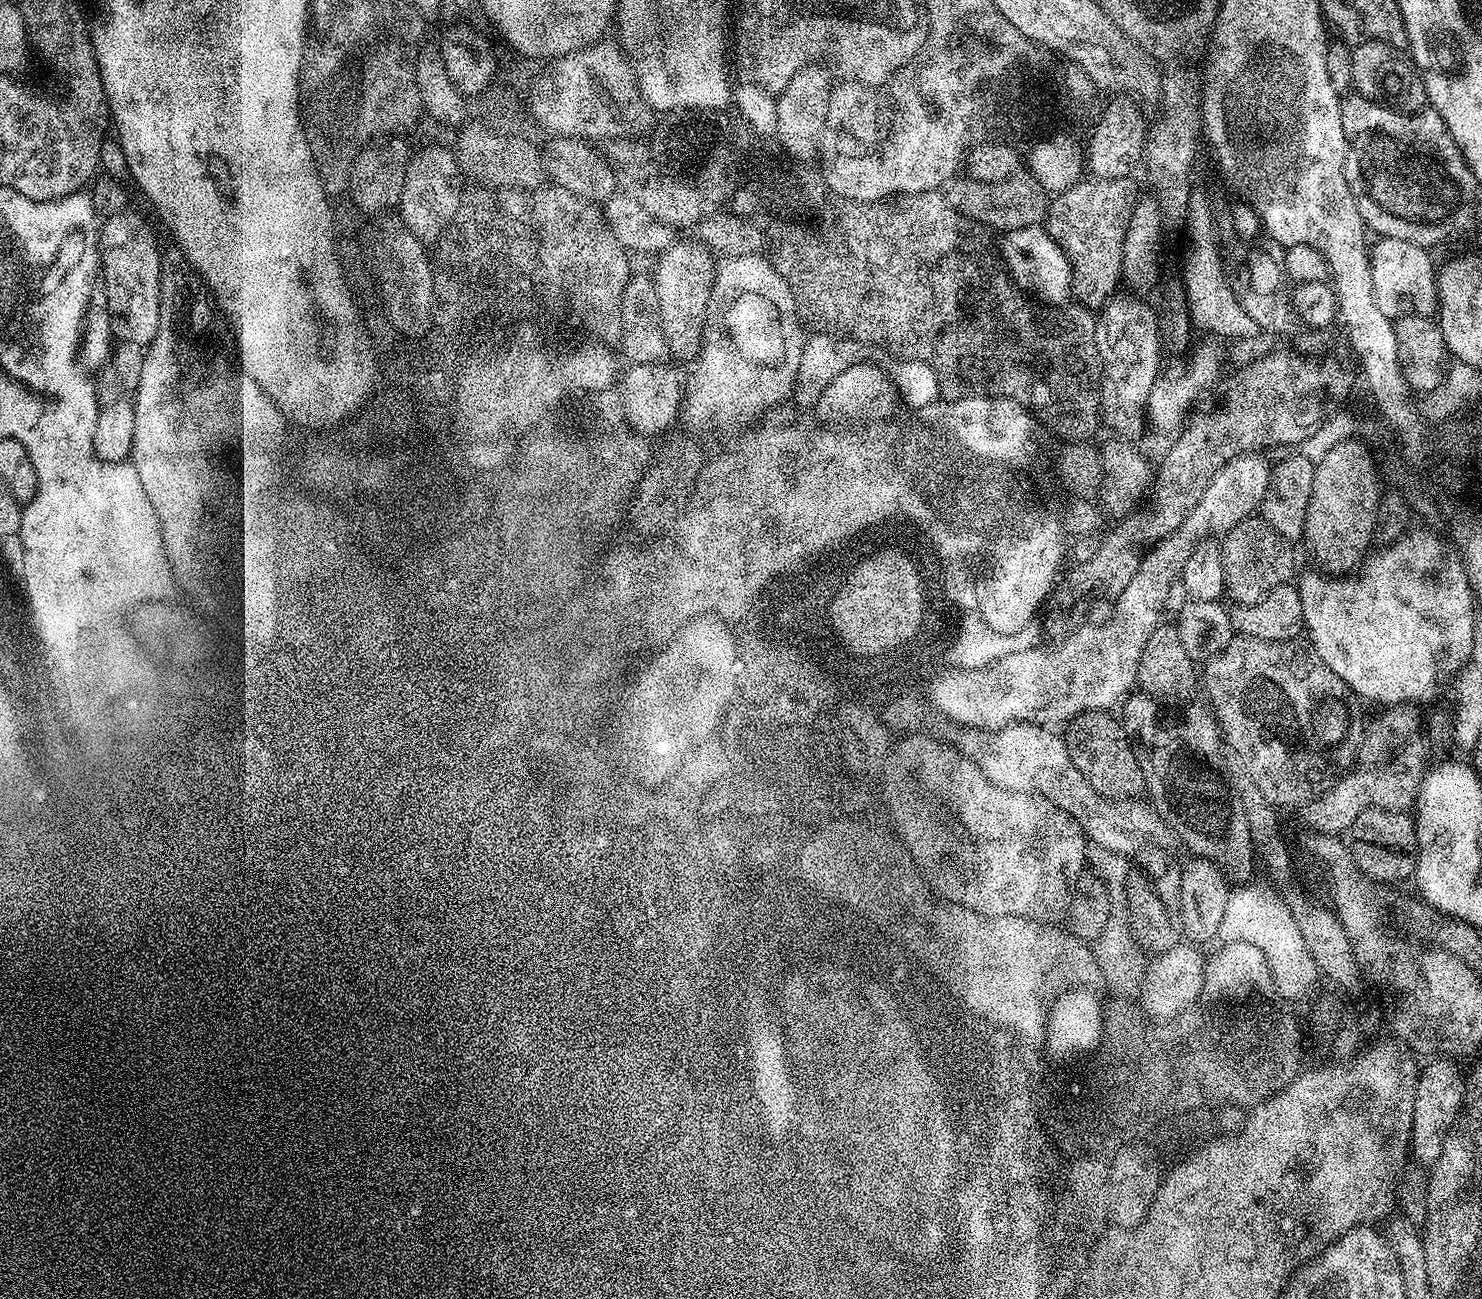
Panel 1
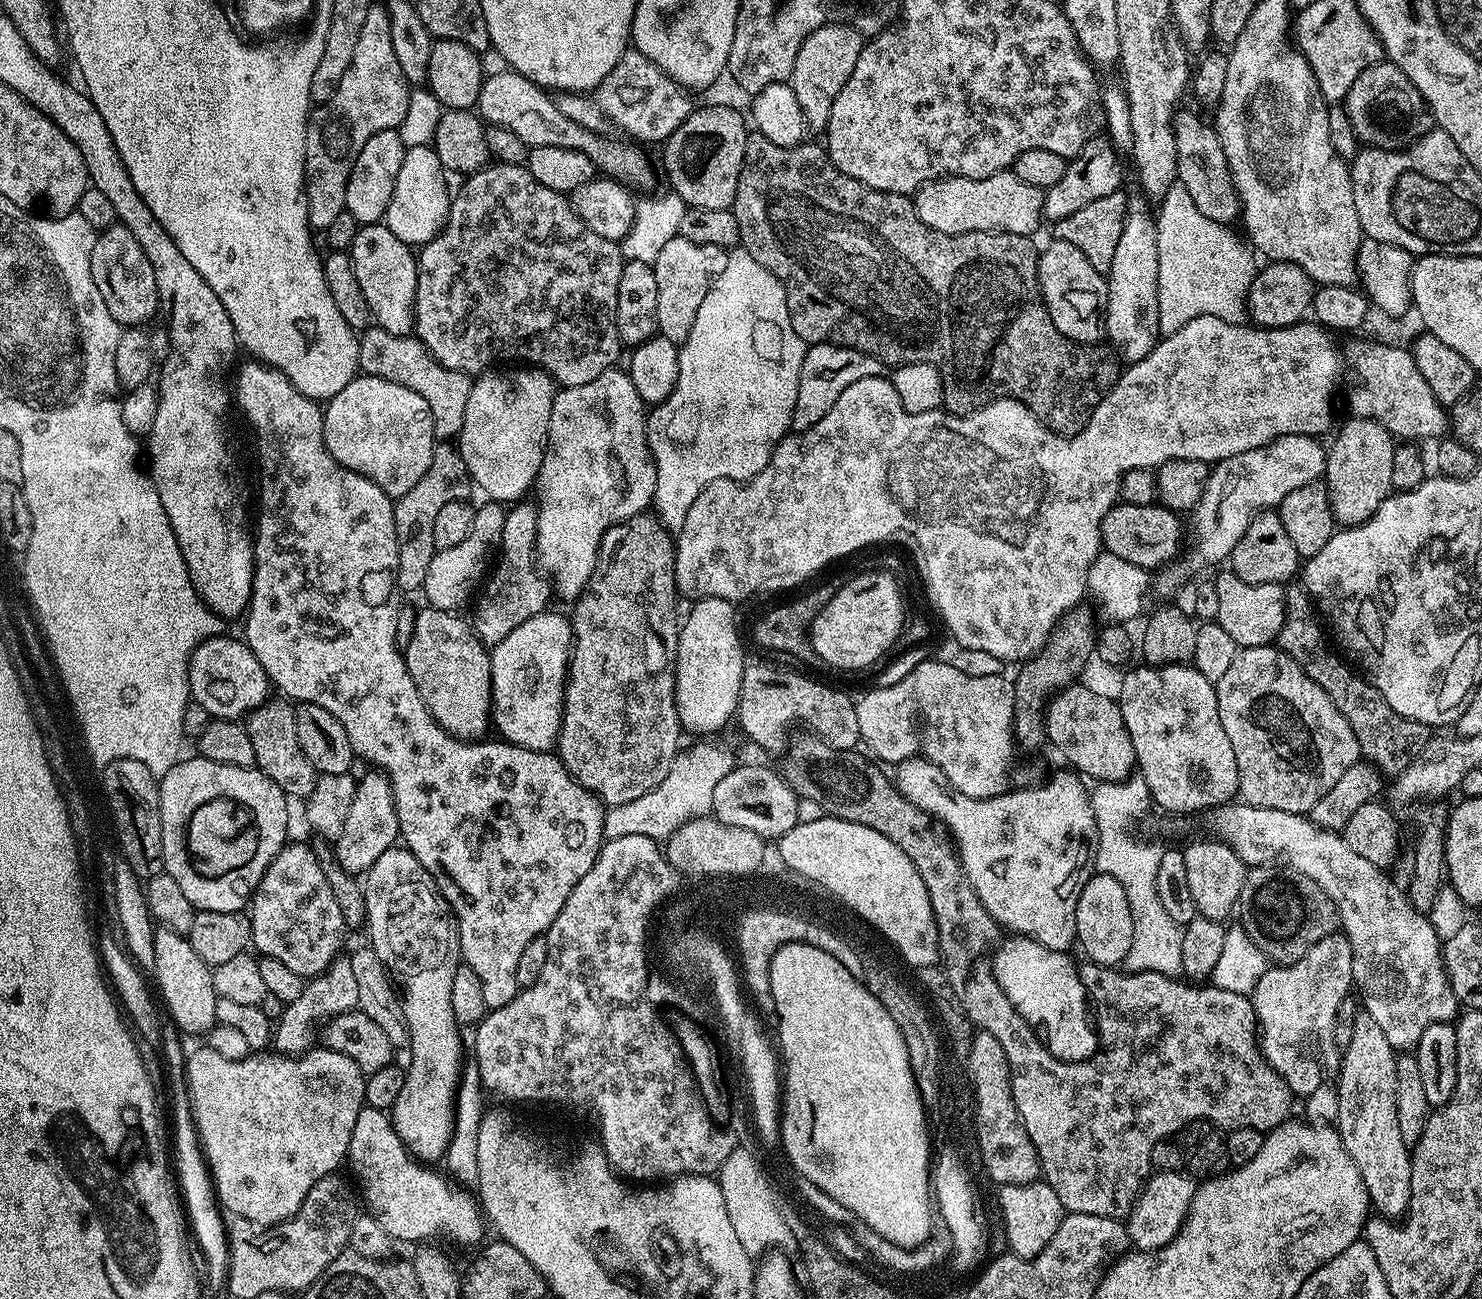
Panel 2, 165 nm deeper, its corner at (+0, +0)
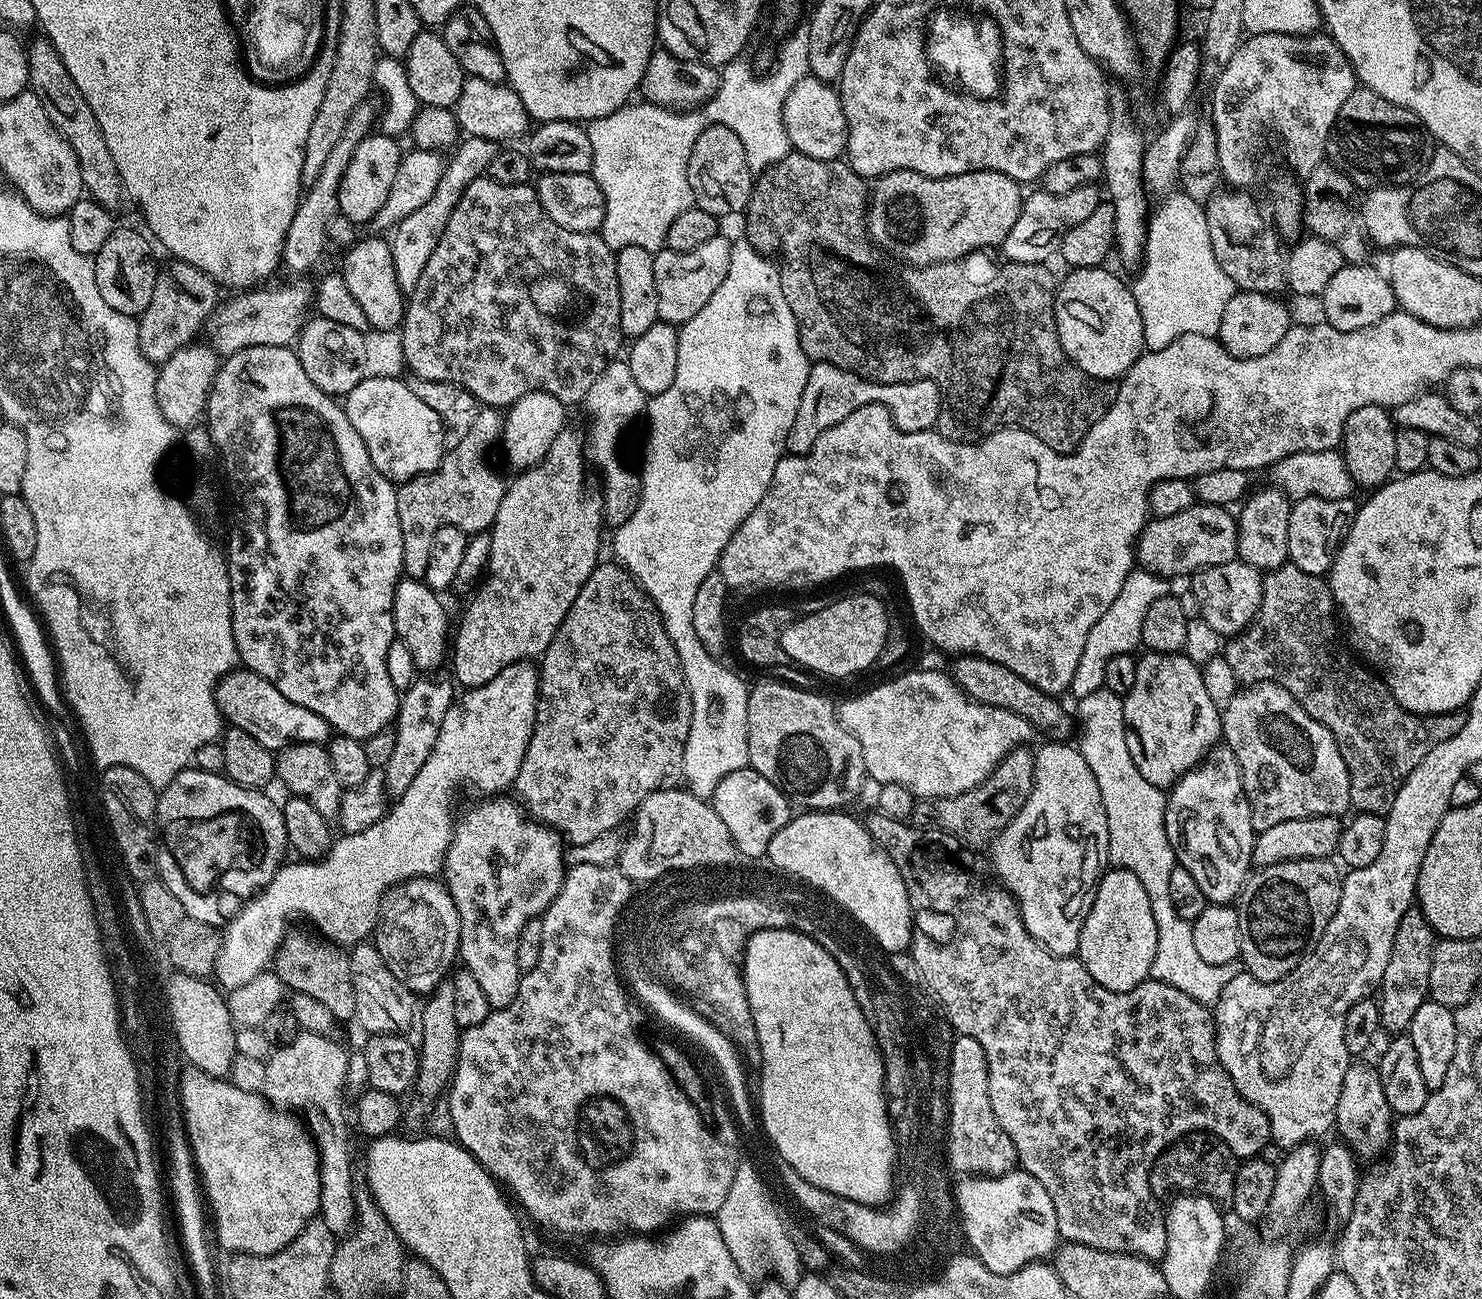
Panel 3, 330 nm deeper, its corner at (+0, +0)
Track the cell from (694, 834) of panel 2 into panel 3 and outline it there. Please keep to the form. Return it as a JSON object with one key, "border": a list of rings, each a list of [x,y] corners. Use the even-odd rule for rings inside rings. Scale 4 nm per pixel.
{"border":[[[680,786],[646,797],[636,807],[631,824],[634,832],[623,837],[620,854],[624,862],[619,865],[630,878],[656,876],[656,872],[676,868],[676,864],[708,864],[732,857],[730,830],[726,830],[726,822],[718,818],[709,801]]]}

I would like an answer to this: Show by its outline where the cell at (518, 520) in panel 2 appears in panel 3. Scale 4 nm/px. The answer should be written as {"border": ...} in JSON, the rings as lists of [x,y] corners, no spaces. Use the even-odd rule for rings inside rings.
{"border":[[[565,426],[558,438],[554,438],[550,450],[546,450],[546,458],[542,458],[542,462],[532,468],[523,469],[517,475],[520,477],[505,487],[502,506],[498,506],[492,518],[492,541],[486,575],[475,589],[476,597],[469,602],[468,609],[464,612],[460,630],[456,634],[456,649],[453,652],[451,649],[450,652],[451,675],[459,687],[461,684],[461,689],[482,686],[490,682],[490,678],[498,678],[498,674],[502,674],[506,666],[543,656],[558,626],[562,626],[562,618],[570,614],[570,606],[574,606],[578,590],[586,586],[586,578],[590,578],[590,574],[596,569],[601,559],[600,524],[602,525],[604,501],[599,491],[591,492],[588,489],[584,464],[586,465],[585,433],[572,426]]]}

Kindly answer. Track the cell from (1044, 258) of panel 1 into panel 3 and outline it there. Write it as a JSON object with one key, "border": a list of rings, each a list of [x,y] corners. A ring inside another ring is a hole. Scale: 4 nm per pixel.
{"border":[[[1104,266],[1073,268],[1067,273],[1069,276],[1065,280],[1059,281],[1056,290],[1056,329],[1062,342],[1062,350],[1066,350],[1074,366],[1078,366],[1095,380],[1116,382],[1134,366],[1139,356],[1144,355],[1146,347],[1142,314],[1135,302],[1133,289],[1127,283],[1124,285],[1114,273],[1107,272],[1106,269]]]}

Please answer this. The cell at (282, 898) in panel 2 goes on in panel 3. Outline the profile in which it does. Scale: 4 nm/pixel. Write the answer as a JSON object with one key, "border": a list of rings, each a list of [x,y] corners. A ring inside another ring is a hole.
{"border":[[[295,930],[285,935],[280,948],[276,951],[274,961],[276,975],[284,984],[285,989],[310,994],[310,998],[322,1002],[337,1022],[355,1021],[354,982],[350,974],[348,952],[339,944],[312,936],[307,936],[304,932],[295,932]]]}

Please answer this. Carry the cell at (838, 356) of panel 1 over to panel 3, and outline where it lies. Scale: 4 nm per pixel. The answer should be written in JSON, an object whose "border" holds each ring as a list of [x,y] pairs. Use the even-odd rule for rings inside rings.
{"border":[[[813,363],[808,370],[806,390],[802,390],[798,414],[794,414],[794,426],[790,426],[788,431],[787,451],[793,456],[807,456],[815,448],[823,432],[830,430],[832,426],[838,426],[838,422],[842,422],[842,418],[846,418],[847,415],[854,414],[854,410],[871,404],[886,406],[890,410],[892,421],[904,432],[927,432],[935,429],[936,420],[940,416],[940,391],[933,380],[911,380],[905,384],[876,384],[833,364]]]}

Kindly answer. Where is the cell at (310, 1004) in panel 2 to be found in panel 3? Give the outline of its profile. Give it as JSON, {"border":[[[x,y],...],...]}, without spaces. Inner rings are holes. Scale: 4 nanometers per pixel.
{"border":[[[299,1031],[290,1043],[275,1047],[265,1060],[265,1085],[262,1094],[273,1107],[281,1110],[299,1112],[304,1110],[308,1116],[306,1127],[316,1141],[316,1151],[320,1153],[320,1211],[319,1219],[330,1226],[337,1238],[352,1231],[356,1222],[356,1190],[352,1184],[352,1164],[348,1161],[348,1128],[344,1125],[346,1116],[342,1102],[342,1090],[345,1091],[348,1076],[349,1051],[343,1046],[322,1035]]]}

